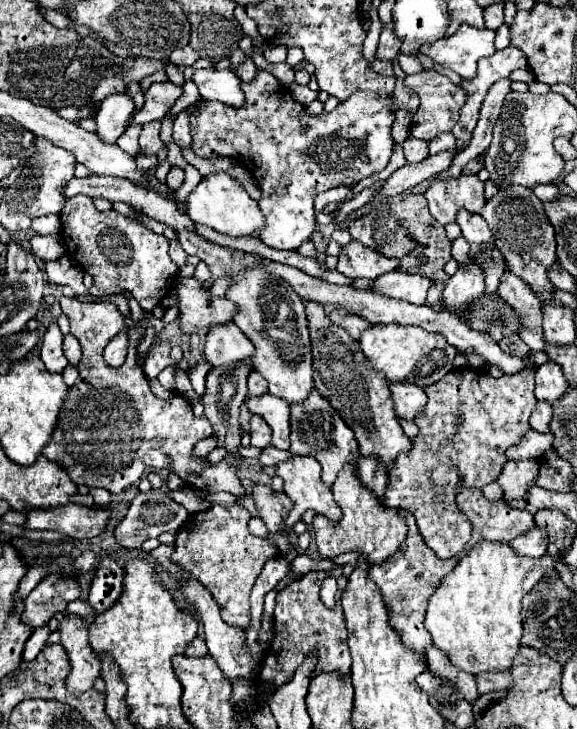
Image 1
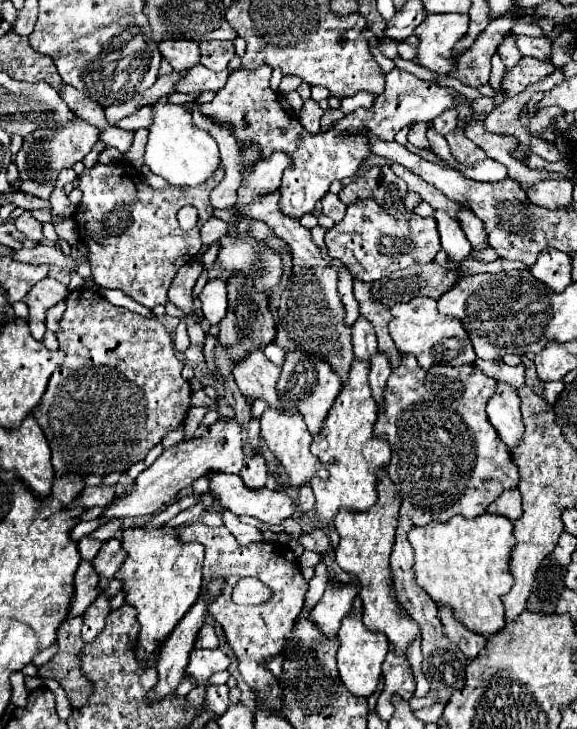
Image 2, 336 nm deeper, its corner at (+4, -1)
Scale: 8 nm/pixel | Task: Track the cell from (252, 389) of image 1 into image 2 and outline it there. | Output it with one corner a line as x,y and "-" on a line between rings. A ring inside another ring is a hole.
273,342
273,344
269,344
265,350
265,356
273,362
273,364
277,364
277,366
283,366
283,360
285,360
285,352

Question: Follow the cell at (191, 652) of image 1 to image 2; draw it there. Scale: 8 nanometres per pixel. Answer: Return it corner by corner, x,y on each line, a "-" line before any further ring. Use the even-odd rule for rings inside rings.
205,624
205,626
199,630
197,638
195,638
195,648
217,648
217,646
219,646
219,640
217,640
217,636
215,636
213,626

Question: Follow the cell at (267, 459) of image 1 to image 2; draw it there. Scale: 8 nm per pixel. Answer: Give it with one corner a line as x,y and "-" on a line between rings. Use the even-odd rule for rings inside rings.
233,418
217,420
209,426
209,430
193,438
189,442
179,442
173,448
165,450
151,468
143,470
133,486
133,492
125,496
113,498
113,502
103,510
99,520
125,520
125,518
139,518
139,516
151,516
153,512
161,510
163,504
167,504
181,488
191,486
193,480
205,476
207,472
229,472
239,474
243,468
243,450
241,450
241,428

